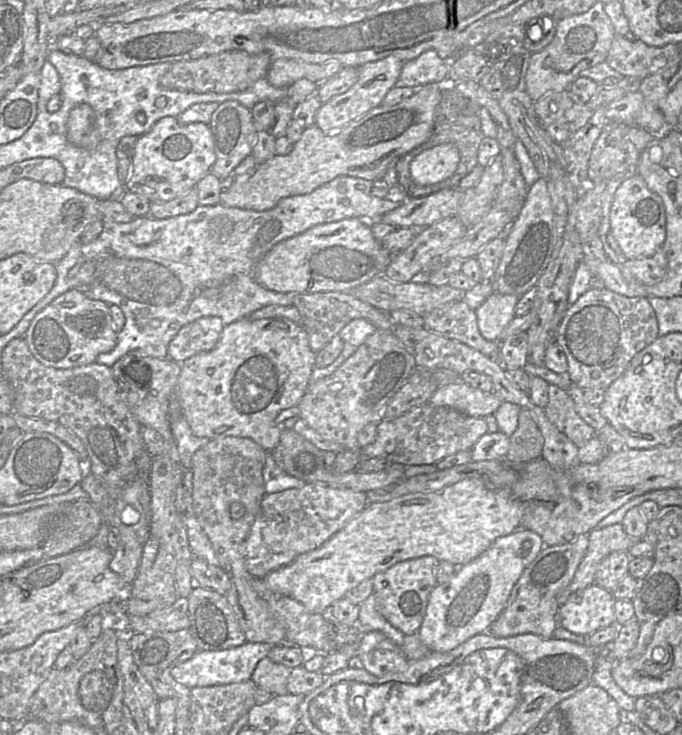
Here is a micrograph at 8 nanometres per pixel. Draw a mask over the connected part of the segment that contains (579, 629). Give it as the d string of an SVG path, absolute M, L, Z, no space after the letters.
M593 583L588 586L577 598L566 602L558 609L559 626L570 632L583 636L590 636L599 629L616 624L615 597L613 592Z

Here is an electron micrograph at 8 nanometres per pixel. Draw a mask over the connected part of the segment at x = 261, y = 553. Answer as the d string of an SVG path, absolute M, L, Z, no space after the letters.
M306 483L300 489L287 489L265 494L260 511L245 541L245 567L255 579L263 579L268 573L290 564L299 555L320 547L353 517L369 504L369 495L350 489L333 488L325 483Z

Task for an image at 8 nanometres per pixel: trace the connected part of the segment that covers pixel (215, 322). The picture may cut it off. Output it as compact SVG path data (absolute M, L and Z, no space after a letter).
M217 316L200 317L184 325L170 341L168 357L181 363L197 353L212 349L223 327L222 319Z

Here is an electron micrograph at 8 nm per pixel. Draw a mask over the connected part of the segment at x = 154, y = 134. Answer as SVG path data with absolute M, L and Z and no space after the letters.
M166 116L138 138L125 188L150 203L166 202L195 187L210 172L215 161L214 138L209 125L183 124L177 117Z

